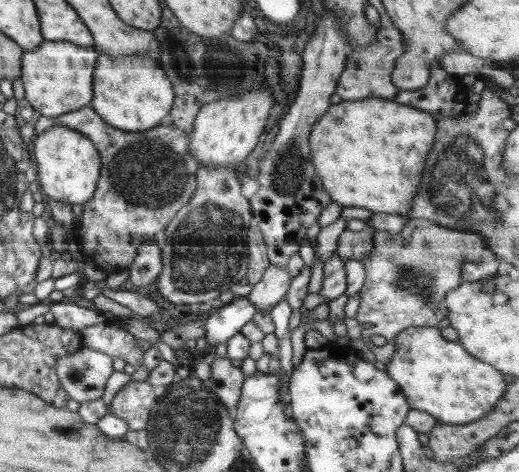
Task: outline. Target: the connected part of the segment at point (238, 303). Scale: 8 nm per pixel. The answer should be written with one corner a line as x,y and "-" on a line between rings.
247,296
235,297
232,302
210,312
205,321
204,334
208,345
216,347
231,339
245,324
252,321
257,312
255,304

